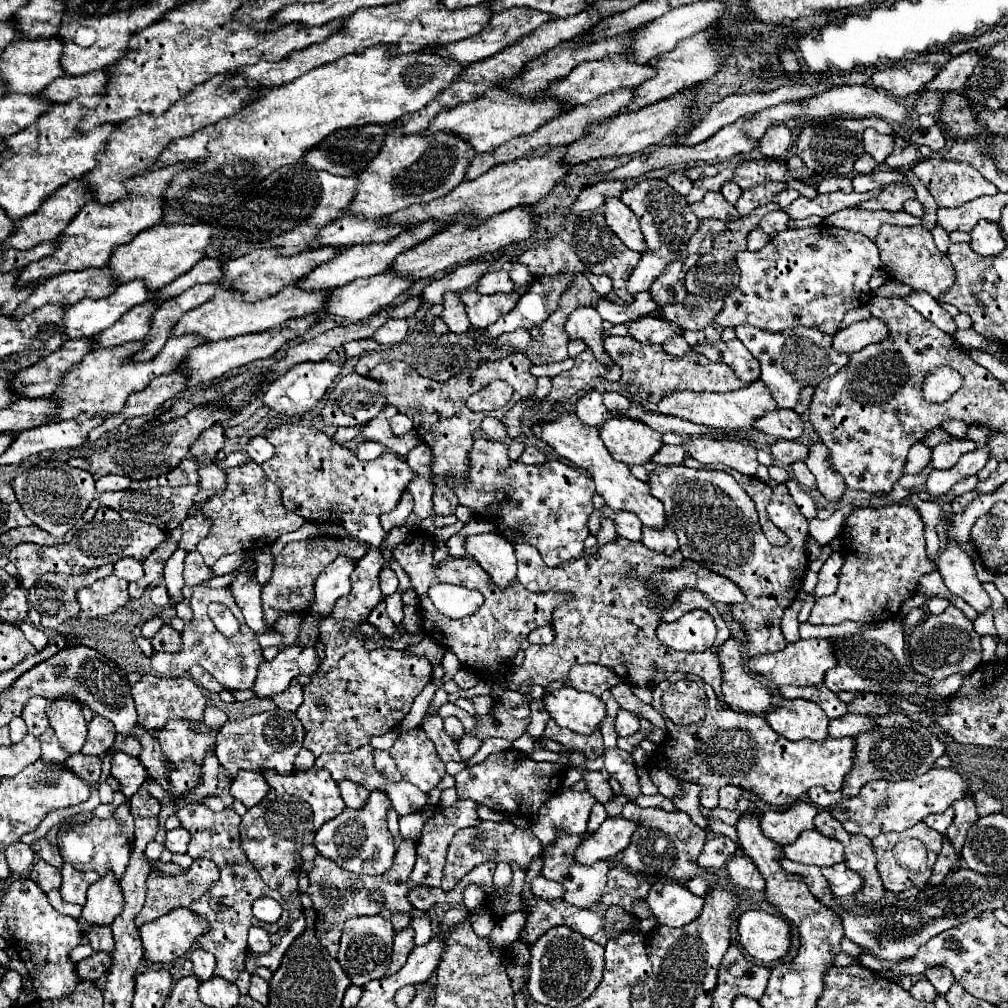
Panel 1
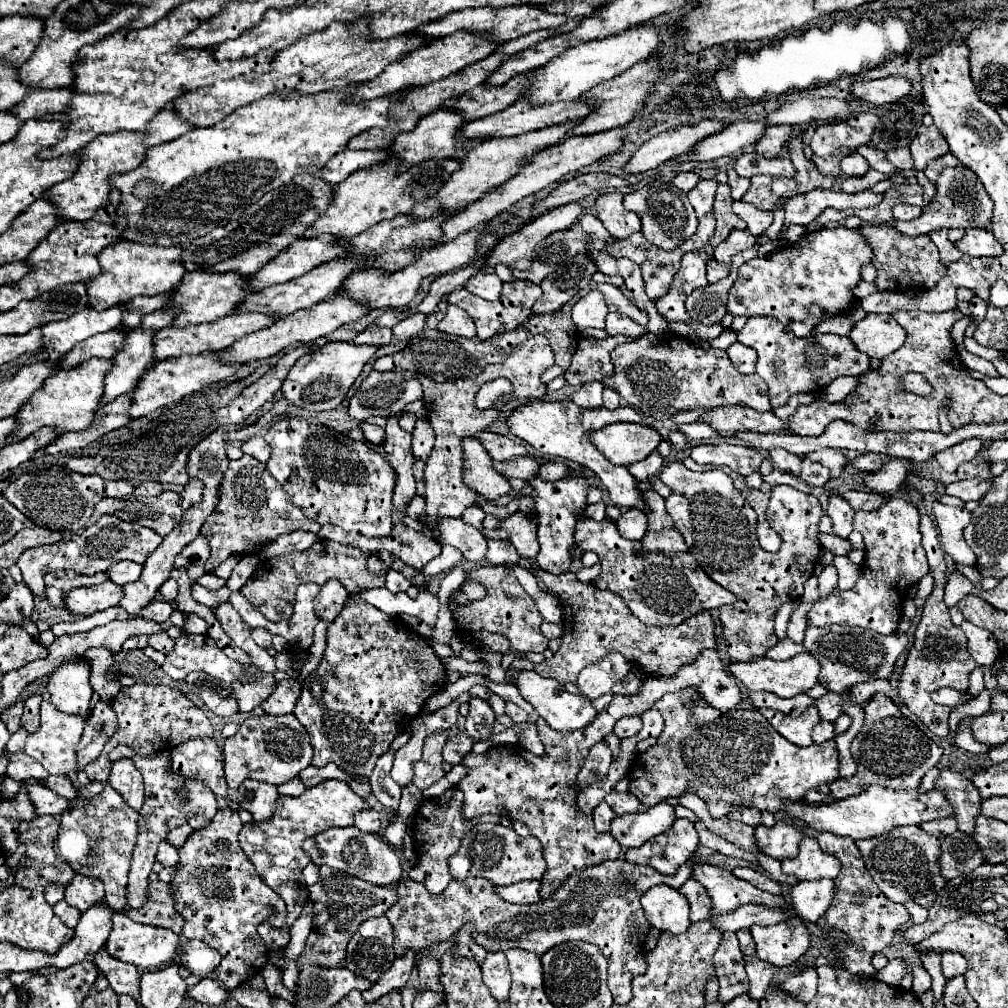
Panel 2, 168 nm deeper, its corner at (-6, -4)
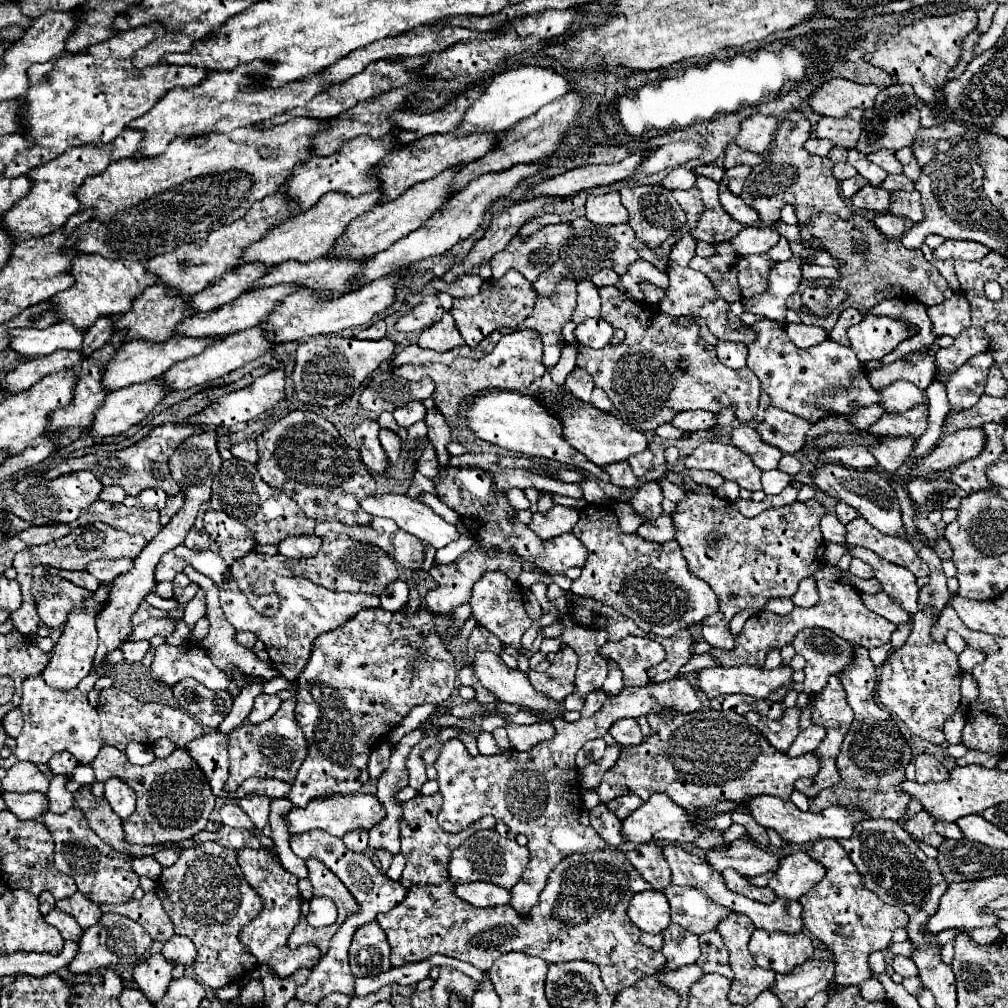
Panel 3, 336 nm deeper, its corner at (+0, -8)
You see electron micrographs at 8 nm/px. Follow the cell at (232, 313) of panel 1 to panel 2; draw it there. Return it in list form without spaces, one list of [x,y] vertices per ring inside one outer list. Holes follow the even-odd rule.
[[[232,313],[226,317],[220,317],[214,323],[200,323],[200,325],[188,325],[188,327],[164,327],[156,331],[154,335],[154,355],[156,361],[168,359],[168,357],[180,357],[180,355],[198,355],[204,351],[222,351],[228,349],[234,341],[270,327],[276,321],[276,317],[266,317],[264,313]]]

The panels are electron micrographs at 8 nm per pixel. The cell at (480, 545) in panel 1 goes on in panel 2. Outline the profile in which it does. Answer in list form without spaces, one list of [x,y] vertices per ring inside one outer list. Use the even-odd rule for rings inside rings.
[[[442,519],[432,533],[438,543],[460,549],[464,559],[472,563],[486,561],[488,539],[476,527],[466,525],[462,519]]]

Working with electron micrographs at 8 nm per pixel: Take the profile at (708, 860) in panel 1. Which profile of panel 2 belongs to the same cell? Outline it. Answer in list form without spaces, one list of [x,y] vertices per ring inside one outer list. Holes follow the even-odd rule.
[[[622,859],[604,861],[602,865],[572,873],[568,883],[564,883],[552,899],[544,899],[536,905],[514,905],[502,901],[502,897],[494,893],[496,883],[488,879],[470,877],[464,881],[452,881],[448,889],[438,895],[429,893],[424,884],[406,879],[400,881],[398,903],[386,911],[386,917],[394,927],[396,955],[404,955],[406,949],[430,949],[430,945],[436,941],[446,941],[468,921],[476,925],[474,937],[488,951],[508,951],[520,947],[536,955],[544,955],[550,947],[564,941],[594,943],[602,949],[608,961],[608,987],[614,1003],[624,1005],[632,997],[632,979],[646,971],[642,945],[650,931],[650,923],[642,913],[642,893],[660,883],[678,889],[688,879],[688,863],[684,863],[676,875],[668,877],[650,867]]]

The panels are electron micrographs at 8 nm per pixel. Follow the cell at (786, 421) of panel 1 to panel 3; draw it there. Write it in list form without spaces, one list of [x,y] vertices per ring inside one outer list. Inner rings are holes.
[[[682,411],[678,413],[670,425],[682,431],[708,431],[714,427],[714,415],[708,411]]]

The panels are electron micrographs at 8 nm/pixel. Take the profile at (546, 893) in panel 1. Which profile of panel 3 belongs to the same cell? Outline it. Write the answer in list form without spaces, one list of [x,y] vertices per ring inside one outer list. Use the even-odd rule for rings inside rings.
[[[464,883],[454,885],[452,889],[462,901],[478,907],[492,907],[492,905],[506,905],[510,901],[508,889],[500,889],[492,883]]]

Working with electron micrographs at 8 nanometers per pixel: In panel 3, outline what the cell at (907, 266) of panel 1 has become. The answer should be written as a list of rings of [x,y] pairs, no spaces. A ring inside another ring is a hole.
[[[818,213],[806,221],[806,225],[800,227],[802,243],[810,245],[812,239],[818,239],[820,245],[824,245],[824,251],[828,251],[836,261],[844,263],[844,267],[838,269],[840,277],[832,281],[832,285],[842,287],[848,293],[848,299],[842,302],[832,315],[816,317],[805,313],[800,303],[800,293],[806,287],[822,285],[822,281],[802,281],[800,289],[788,297],[788,309],[798,311],[802,323],[822,327],[826,333],[836,325],[839,314],[849,307],[856,309],[872,309],[884,299],[904,299],[904,301],[918,301],[926,307],[938,305],[944,301],[942,291],[948,287],[946,279],[924,259],[922,251],[910,251],[906,249],[900,239],[888,239],[884,237],[876,225],[866,219],[860,213],[852,213],[850,219],[840,219],[830,213]]]

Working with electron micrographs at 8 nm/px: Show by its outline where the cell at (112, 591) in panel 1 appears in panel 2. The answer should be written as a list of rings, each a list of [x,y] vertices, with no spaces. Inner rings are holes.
[[[104,581],[94,587],[78,587],[66,593],[66,607],[78,615],[92,615],[118,605],[122,599],[122,587],[112,581]]]

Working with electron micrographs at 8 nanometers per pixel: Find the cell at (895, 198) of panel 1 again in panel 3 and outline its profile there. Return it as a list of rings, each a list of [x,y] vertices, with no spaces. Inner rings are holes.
[[[894,191],[892,193],[892,203],[890,203],[890,213],[900,215],[910,219],[912,223],[920,223],[924,219],[924,211],[922,211],[922,203],[920,203],[920,193],[912,191]]]

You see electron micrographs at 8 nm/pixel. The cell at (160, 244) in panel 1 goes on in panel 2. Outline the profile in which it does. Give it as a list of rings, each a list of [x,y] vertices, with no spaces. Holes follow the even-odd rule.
[[[118,241],[102,249],[98,261],[102,265],[102,273],[88,283],[88,297],[94,309],[108,309],[112,305],[128,303],[136,295],[158,295],[164,291],[172,291],[178,281],[182,281],[186,269],[182,265],[182,247],[160,247],[160,245],[142,245],[134,241]]]

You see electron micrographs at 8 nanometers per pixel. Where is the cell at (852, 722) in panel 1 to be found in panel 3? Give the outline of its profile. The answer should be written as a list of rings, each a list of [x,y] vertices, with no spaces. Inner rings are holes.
[[[810,725],[808,729],[798,733],[798,737],[794,739],[794,743],[790,745],[790,749],[786,753],[788,753],[788,757],[798,757],[798,755],[810,753],[820,745],[822,739],[824,739],[824,727]]]

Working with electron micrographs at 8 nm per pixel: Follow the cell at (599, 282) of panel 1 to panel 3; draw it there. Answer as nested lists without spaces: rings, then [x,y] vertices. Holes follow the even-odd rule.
[[[602,269],[600,273],[596,273],[596,275],[592,277],[592,283],[594,283],[596,287],[604,287],[604,285],[616,285],[616,281],[618,281],[618,275],[616,275],[612,269]]]

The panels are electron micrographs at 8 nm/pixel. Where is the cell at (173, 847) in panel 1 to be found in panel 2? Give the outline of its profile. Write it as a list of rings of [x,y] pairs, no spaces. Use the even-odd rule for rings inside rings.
[[[162,841],[162,845],[158,847],[158,853],[156,853],[156,859],[166,867],[176,865],[178,863],[178,849],[174,849],[174,845],[170,845],[168,841]]]

